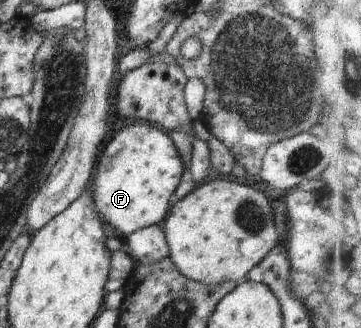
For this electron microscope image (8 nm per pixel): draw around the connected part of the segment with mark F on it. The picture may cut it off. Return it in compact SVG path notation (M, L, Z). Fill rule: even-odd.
M141 121L121 127L97 163L90 188L95 210L124 238L137 230L161 225L171 207L169 197L183 180L183 172L184 163L163 128Z

